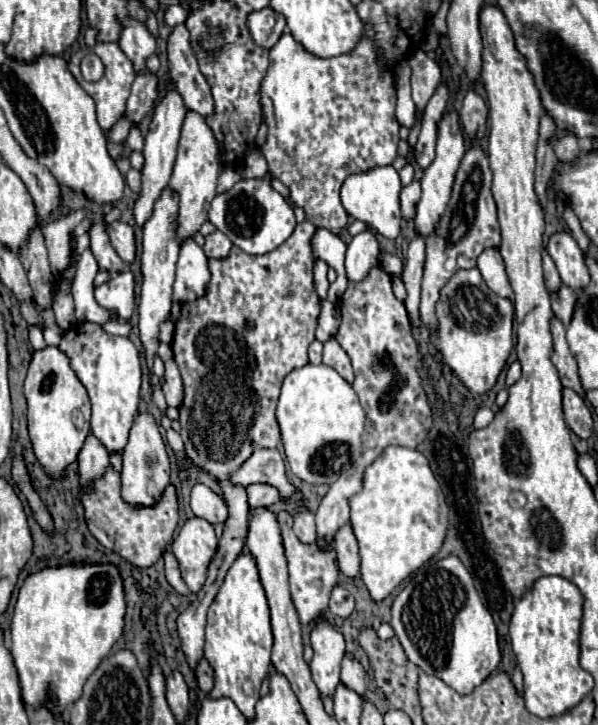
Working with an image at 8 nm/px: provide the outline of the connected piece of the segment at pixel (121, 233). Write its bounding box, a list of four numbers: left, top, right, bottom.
[108,222,136,264]

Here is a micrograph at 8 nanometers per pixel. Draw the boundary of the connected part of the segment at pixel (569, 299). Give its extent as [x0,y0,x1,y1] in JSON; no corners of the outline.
[552,286,576,326]

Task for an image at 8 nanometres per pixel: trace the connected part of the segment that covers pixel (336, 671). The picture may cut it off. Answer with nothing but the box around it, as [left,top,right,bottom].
[310,618,344,698]

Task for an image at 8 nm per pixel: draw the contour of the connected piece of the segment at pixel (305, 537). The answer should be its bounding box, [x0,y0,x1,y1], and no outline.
[294,504,316,542]

